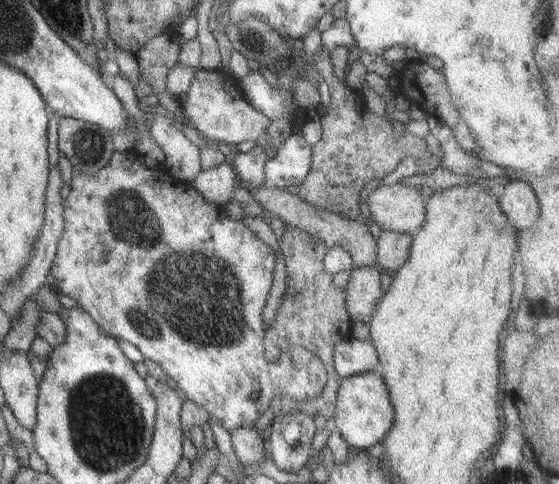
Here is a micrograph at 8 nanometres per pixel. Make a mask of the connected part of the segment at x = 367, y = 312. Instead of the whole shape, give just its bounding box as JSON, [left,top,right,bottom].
[345,266,386,325]

